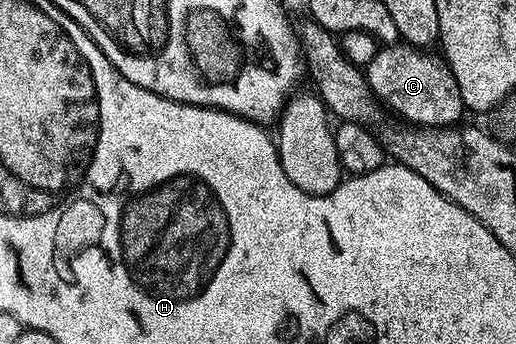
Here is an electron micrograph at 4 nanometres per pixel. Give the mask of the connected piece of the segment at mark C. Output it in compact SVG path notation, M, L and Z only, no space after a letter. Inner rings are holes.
M406 44L384 45L365 67L367 84L376 99L400 114L407 121L404 123L419 128L451 128L465 114L461 88L457 88L457 80L453 80L453 72L446 62L429 54L426 49Z

